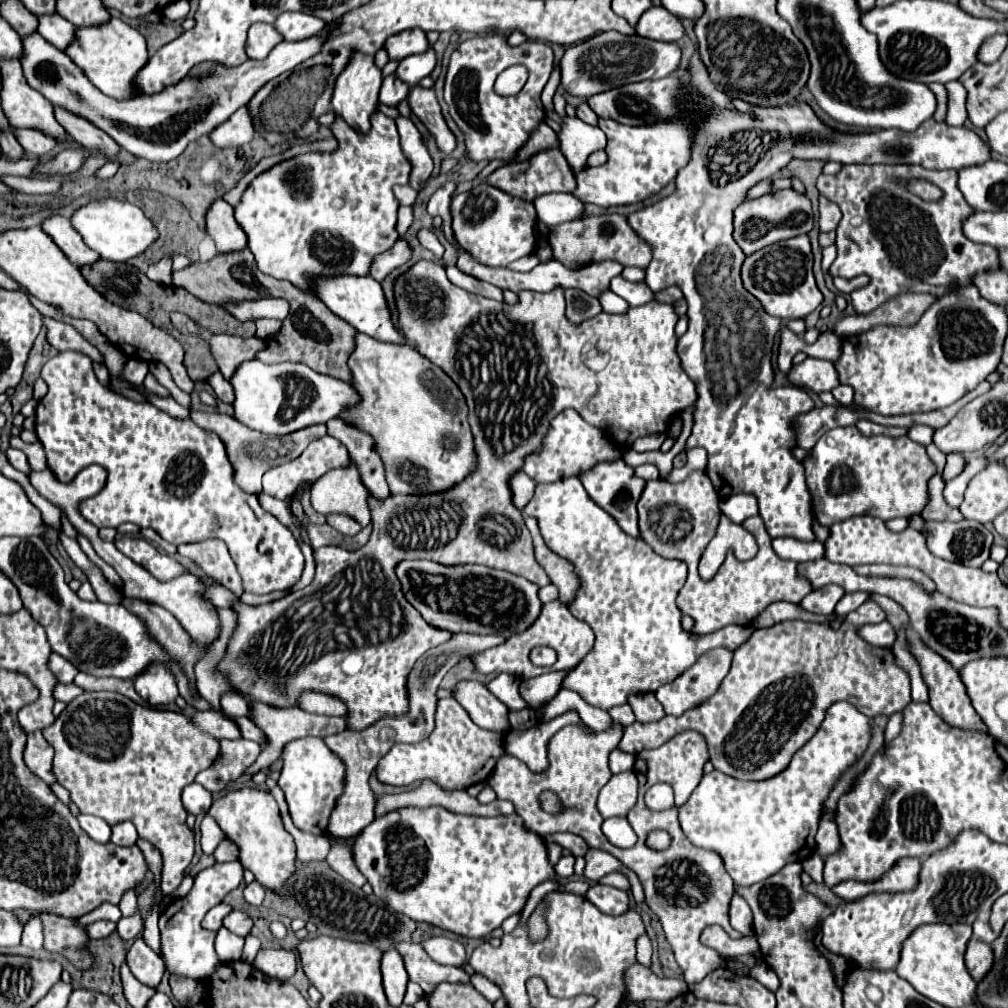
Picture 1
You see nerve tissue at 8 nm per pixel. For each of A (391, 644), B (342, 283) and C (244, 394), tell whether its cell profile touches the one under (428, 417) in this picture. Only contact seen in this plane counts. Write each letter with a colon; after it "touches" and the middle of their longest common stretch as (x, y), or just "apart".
A: touches (467, 421)
B: touches (378, 339)
C: touches (355, 402)

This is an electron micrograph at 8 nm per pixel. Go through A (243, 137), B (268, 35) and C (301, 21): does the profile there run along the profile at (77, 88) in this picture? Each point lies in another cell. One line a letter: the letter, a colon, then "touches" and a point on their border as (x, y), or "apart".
A: touches (226, 119)
B: touches (268, 53)
C: touches (307, 36)

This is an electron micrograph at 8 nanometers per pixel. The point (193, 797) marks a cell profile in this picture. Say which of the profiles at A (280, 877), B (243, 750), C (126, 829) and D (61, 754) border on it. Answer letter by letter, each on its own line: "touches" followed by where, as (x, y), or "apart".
A: touches (211, 804)
B: touches (205, 787)
C: apart
D: touches (181, 797)

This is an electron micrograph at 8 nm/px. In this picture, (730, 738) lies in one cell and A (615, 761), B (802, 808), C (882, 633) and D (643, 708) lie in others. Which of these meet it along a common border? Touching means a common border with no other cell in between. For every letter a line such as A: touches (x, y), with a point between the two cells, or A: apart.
A: touches (626, 752)
B: touches (798, 749)
C: touches (869, 642)
D: touches (650, 722)

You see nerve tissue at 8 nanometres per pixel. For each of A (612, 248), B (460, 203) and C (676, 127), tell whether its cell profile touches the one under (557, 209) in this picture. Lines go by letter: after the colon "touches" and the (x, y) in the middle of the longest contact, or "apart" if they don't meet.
A: touches (565, 221)
B: touches (535, 210)
C: touches (577, 198)

